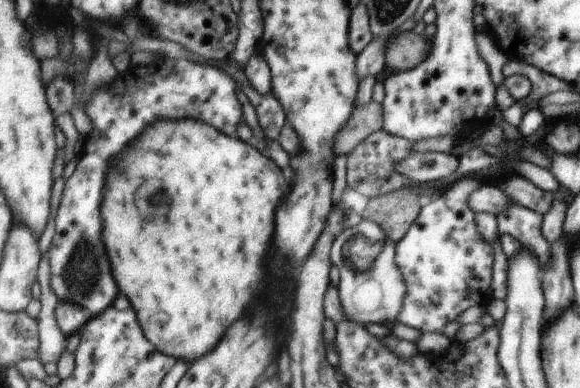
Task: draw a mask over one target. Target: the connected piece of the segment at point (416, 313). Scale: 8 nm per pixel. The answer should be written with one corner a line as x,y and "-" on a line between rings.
468,174
456,180
436,199
424,200
416,223
406,231
404,239
392,246
394,267
398,267
406,285
401,313
394,319
396,324
406,325
420,331
421,334
440,333
442,327
449,321
454,321
461,311
472,306
484,306
492,299
489,289
492,249
482,237
482,233
479,233
474,211
468,204
469,193
480,185
480,179
472,175

